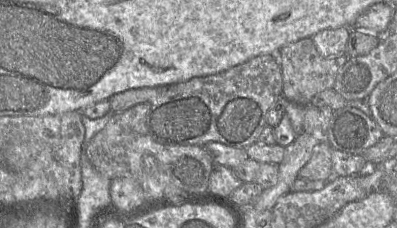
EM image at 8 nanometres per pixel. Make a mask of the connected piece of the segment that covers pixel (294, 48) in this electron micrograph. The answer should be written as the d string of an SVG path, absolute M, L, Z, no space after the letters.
M312 38L289 43L283 46L275 56L282 73L282 97L288 102L299 104L305 108L311 105L312 98L317 94L325 90L333 90L337 73L349 59L346 53L335 58L323 58L318 53Z

